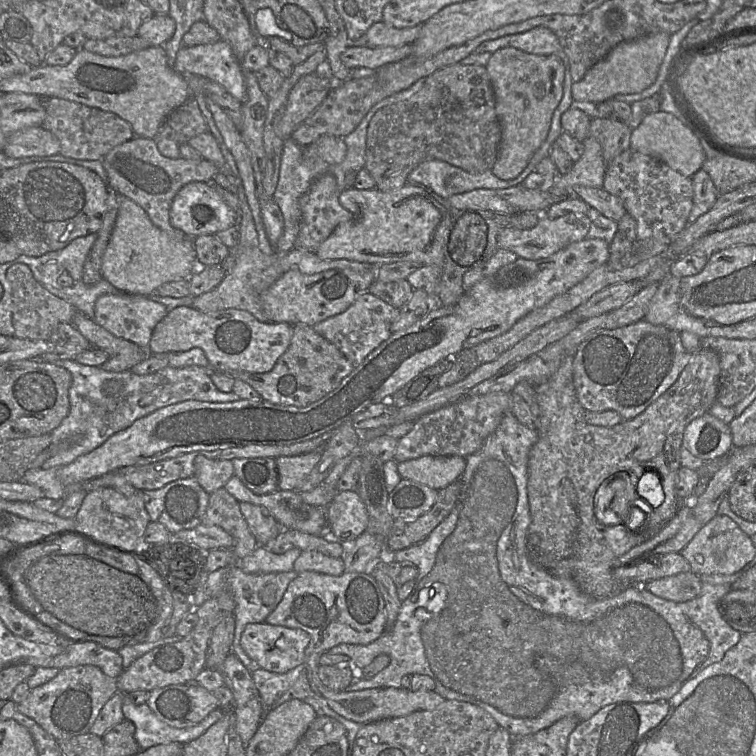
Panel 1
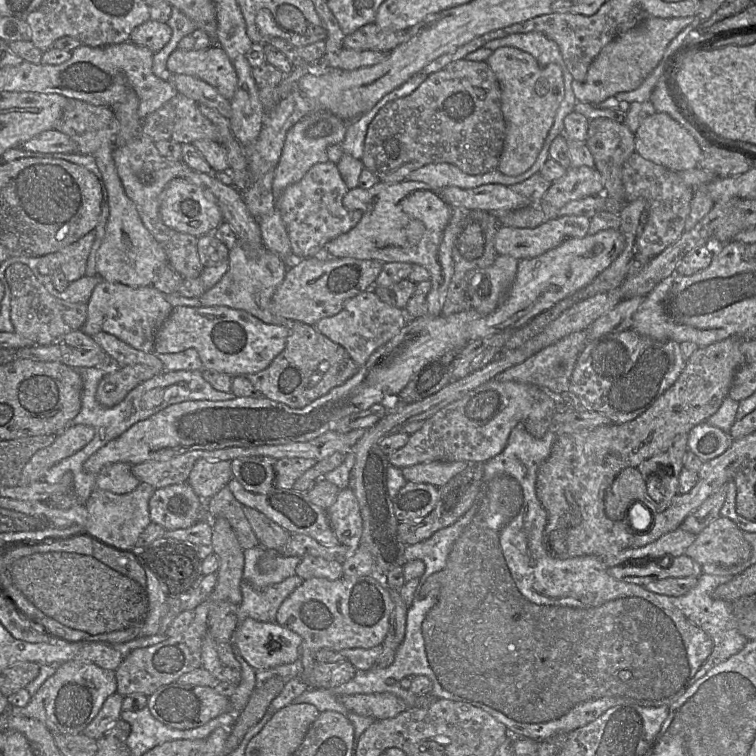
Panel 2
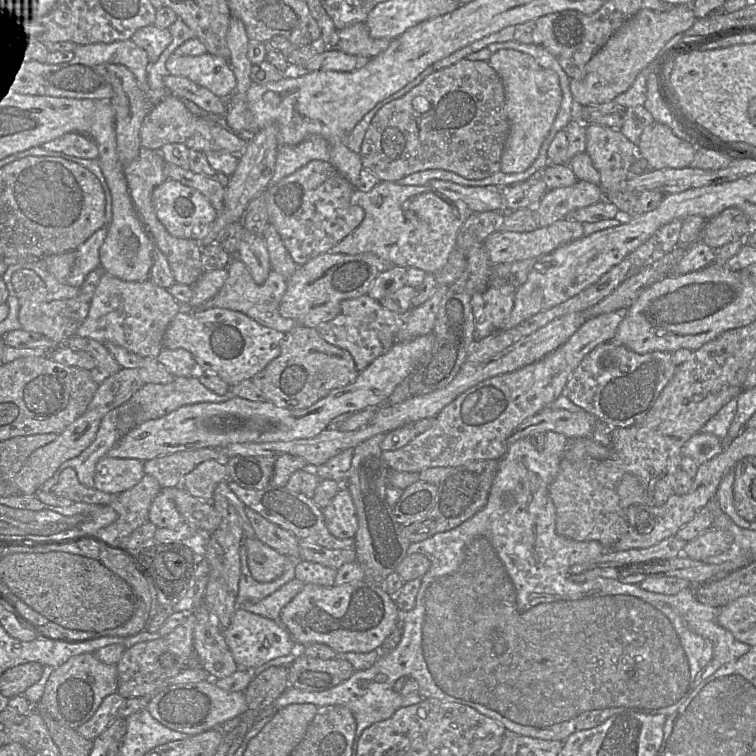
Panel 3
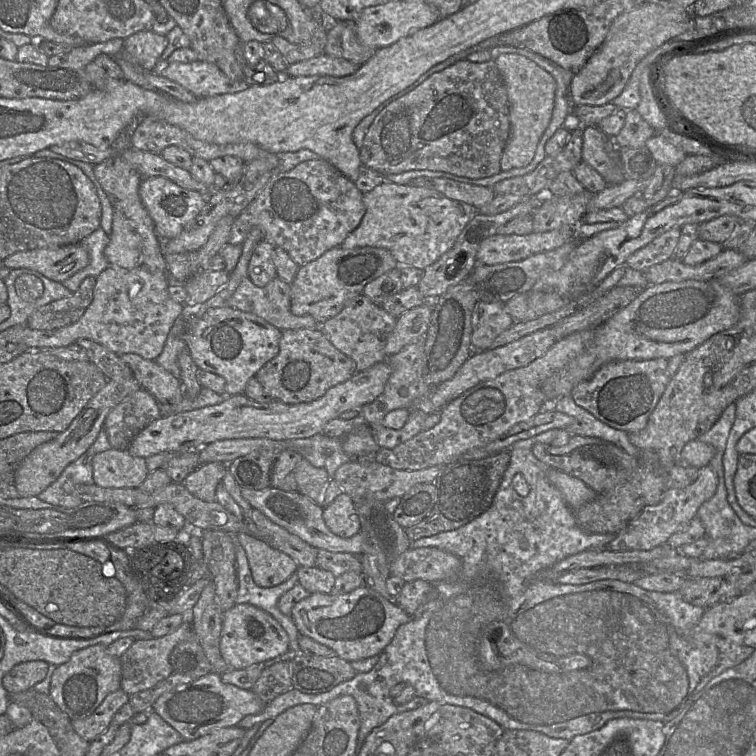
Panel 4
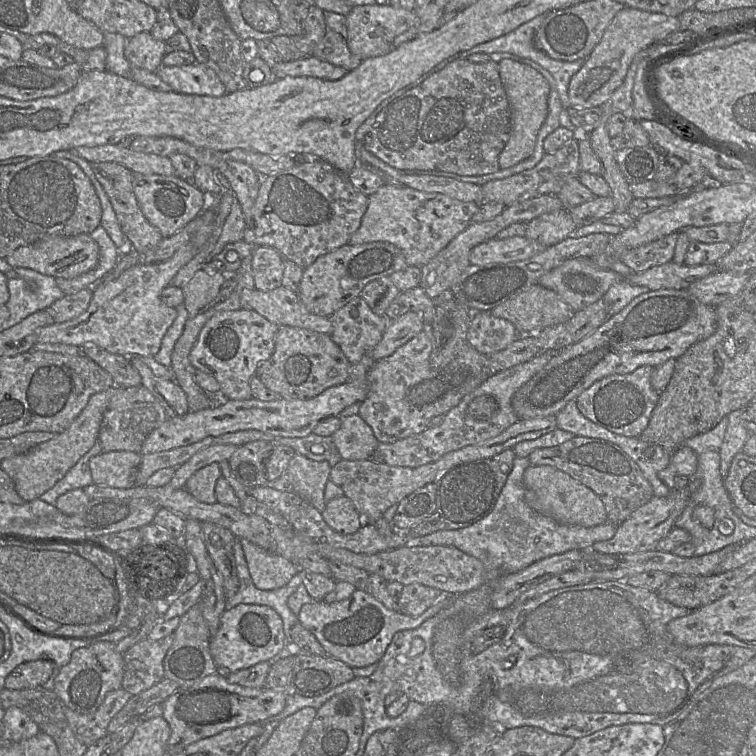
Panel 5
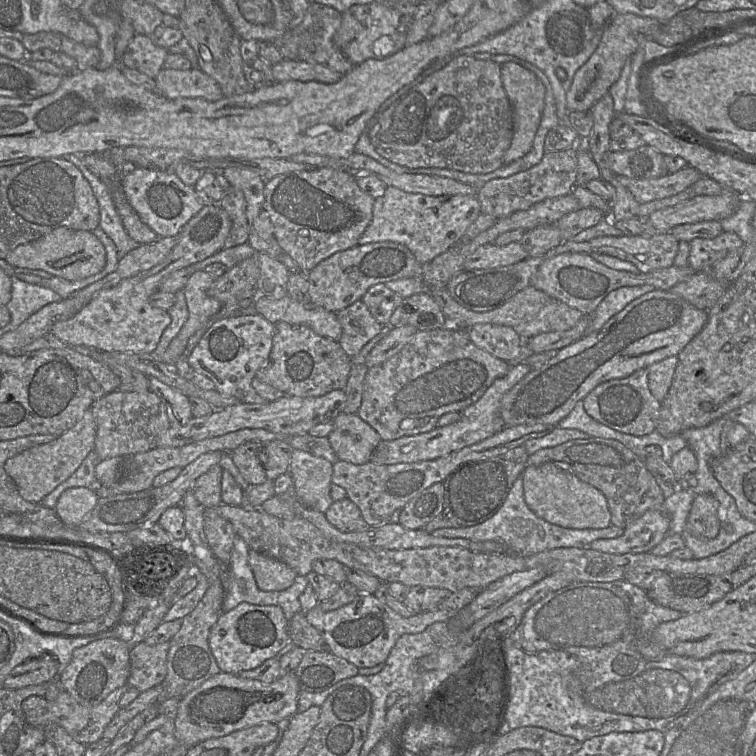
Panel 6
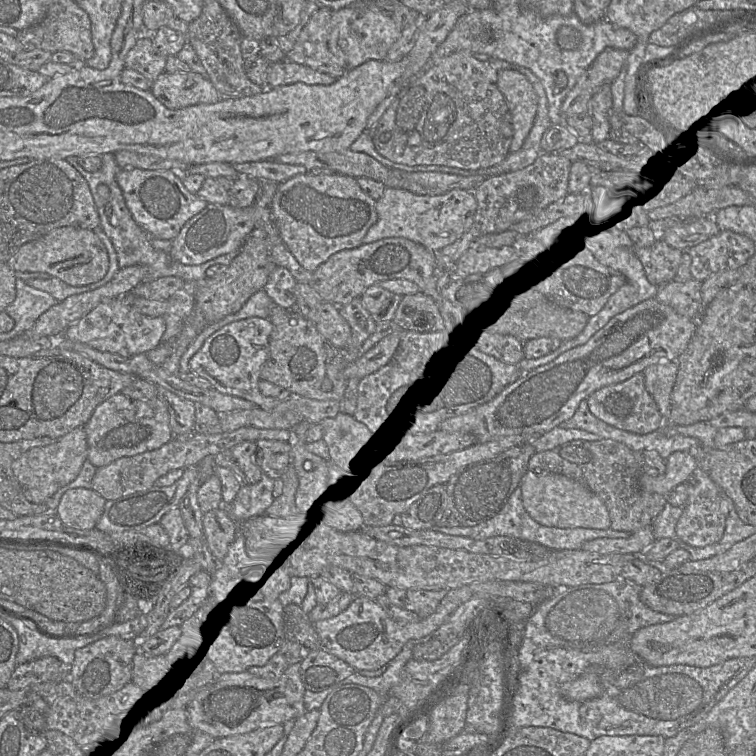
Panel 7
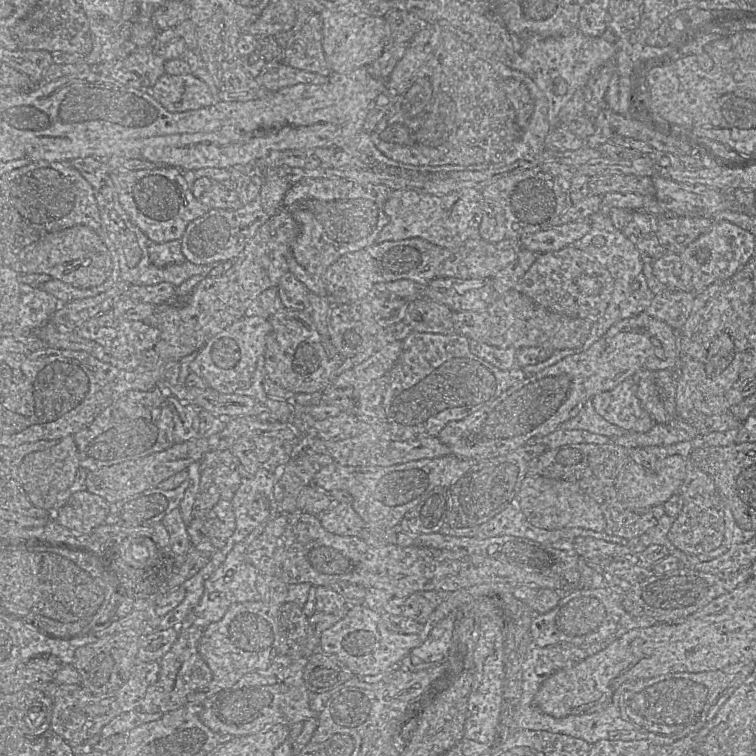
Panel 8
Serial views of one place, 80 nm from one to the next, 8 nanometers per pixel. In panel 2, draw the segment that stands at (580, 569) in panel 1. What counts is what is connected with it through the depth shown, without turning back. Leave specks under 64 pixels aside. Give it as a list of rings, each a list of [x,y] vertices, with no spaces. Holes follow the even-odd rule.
[[[730,337],[705,347],[699,347],[693,353],[693,355],[687,360],[685,368],[681,372],[676,382],[668,390],[666,390],[644,413],[642,413],[634,420],[623,424],[610,424],[607,426],[596,427],[590,430],[575,431],[573,433],[559,433],[557,435],[556,440],[553,443],[550,455],[545,461],[541,463],[541,465],[538,468],[537,479],[536,479],[536,495],[540,503],[546,510],[547,517],[548,517],[547,524],[544,530],[544,543],[552,555],[561,559],[568,559],[572,557],[585,556],[585,555],[594,555],[601,559],[605,559],[609,556],[615,556],[620,551],[629,548],[634,531],[642,533],[641,531],[644,530],[644,528],[642,528],[641,524],[647,521],[646,527],[649,525],[650,523],[649,513],[645,511],[645,513],[647,514],[647,516],[645,517],[642,517],[643,513],[641,513],[641,511],[643,511],[642,508],[644,507],[647,508],[647,507],[644,504],[641,505],[640,503],[633,504],[631,508],[632,512],[634,513],[637,512],[635,514],[636,517],[635,520],[631,519],[630,512],[627,512],[625,514],[625,518],[622,518],[622,520],[619,519],[613,520],[606,515],[605,504],[604,504],[606,492],[612,485],[616,476],[626,468],[637,469],[640,472],[642,478],[644,479],[645,484],[646,481],[649,479],[650,475],[652,477],[656,477],[657,475],[662,484],[663,495],[662,495],[662,500],[660,502],[656,503],[655,501],[653,501],[654,509],[656,510],[656,512],[663,512],[668,508],[671,500],[678,494],[679,474],[681,470],[684,468],[683,466],[684,456],[688,450],[687,441],[688,441],[689,432],[694,426],[702,422],[706,422],[709,417],[715,414],[720,408],[723,400],[726,397],[728,397],[728,393],[732,385],[732,381],[734,379],[735,373],[744,363],[744,355],[741,352],[741,344],[743,340],[751,340],[751,339],[740,339],[737,337]]]

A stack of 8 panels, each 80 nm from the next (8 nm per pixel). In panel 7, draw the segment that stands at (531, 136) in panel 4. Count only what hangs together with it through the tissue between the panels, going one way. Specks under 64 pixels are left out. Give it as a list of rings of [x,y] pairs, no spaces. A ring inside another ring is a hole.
[[[514,69],[498,71],[497,85],[512,117],[513,138],[509,153],[513,153],[522,147],[533,126],[538,97],[526,76]]]

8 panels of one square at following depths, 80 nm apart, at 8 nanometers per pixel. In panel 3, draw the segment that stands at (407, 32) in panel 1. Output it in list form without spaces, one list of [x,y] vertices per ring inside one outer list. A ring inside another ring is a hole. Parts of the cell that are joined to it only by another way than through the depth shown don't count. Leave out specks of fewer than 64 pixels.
[[[365,23],[352,24],[338,31],[336,49],[350,55],[373,58],[384,52],[392,40],[373,39]]]

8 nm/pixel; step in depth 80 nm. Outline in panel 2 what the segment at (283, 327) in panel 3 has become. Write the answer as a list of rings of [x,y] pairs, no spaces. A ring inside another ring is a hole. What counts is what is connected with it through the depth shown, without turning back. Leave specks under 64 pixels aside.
[[[237,243],[229,252],[228,263],[229,268],[221,280],[199,297],[201,307],[226,306],[244,310],[266,324],[290,323],[271,311],[272,297],[283,282],[288,268],[284,260],[266,248],[256,256],[251,256]]]

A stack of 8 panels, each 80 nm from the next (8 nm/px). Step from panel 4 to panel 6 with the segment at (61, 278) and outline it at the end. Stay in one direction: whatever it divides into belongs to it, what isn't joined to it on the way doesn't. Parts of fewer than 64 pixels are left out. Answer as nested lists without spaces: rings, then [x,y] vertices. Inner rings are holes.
[[[58,227],[35,241],[17,246],[5,260],[13,267],[40,269],[55,277],[76,281],[102,271],[106,258],[104,245],[92,231]]]

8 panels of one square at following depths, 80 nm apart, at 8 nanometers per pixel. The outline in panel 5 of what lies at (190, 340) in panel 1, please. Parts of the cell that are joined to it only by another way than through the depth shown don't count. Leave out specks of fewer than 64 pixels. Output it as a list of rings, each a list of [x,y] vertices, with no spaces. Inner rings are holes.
[[[251,309],[218,312],[203,326],[190,362],[196,370],[212,375],[228,400],[251,399],[250,380],[258,366],[272,356],[277,330],[276,324]]]

